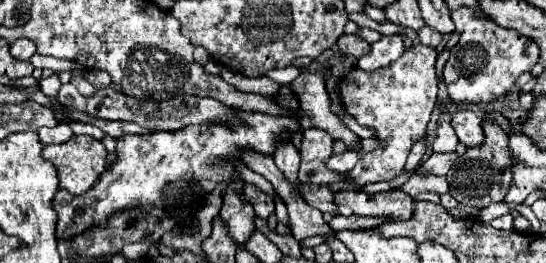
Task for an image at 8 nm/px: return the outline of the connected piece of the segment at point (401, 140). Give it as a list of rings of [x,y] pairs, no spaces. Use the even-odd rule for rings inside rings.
[[[414,44],[396,62],[392,62],[392,66],[384,70],[364,72],[354,67],[339,80],[338,87],[344,110],[354,116],[360,126],[372,128],[374,138],[380,142],[376,150],[360,158],[360,162],[344,174],[350,184],[366,186],[372,182],[392,180],[402,174],[408,152],[412,144],[424,136],[426,124],[430,122],[430,114],[436,106],[436,56],[436,48]]]

